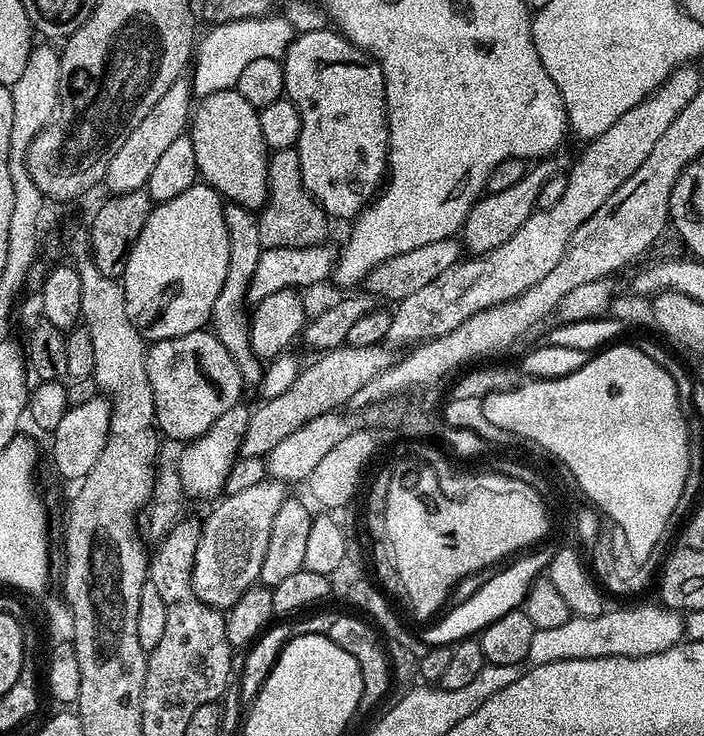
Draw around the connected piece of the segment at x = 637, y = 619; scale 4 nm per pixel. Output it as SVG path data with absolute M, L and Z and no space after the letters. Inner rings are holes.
M653 602L653 604L640 604L637 608L616 608L613 612L612 609L606 610L594 618L572 616L566 622L562 622L562 626L554 626L551 630L538 628L534 634L534 642L530 642L527 663L537 668L559 660L581 660L603 656L649 656L675 648L684 639L684 616L677 609L665 608Z

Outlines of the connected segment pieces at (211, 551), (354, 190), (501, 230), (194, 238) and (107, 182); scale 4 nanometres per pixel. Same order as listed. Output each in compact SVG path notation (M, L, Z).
M262 479L246 490L225 495L225 500L208 517L203 517L200 541L192 567L192 588L201 602L209 604L211 608L230 609L234 606L234 602L238 602L238 598L242 598L242 594L246 594L248 588L259 581L262 558L266 558L266 545L270 543L270 530L274 527L278 508L286 499L284 488L285 485L279 480Z
M328 28L320 29L317 32L299 33L293 39L287 52L284 53L282 63L284 65L284 90L287 99L292 101L292 105L296 107L298 114L302 118L302 130L300 131L300 137L295 149L296 153L300 155L304 188L322 205L329 217L336 219L337 216L340 220L349 219L348 221L351 221L353 218L359 216L376 199L382 185L385 183L388 171L388 107L386 106L386 98L384 97L384 75L382 74L380 65L368 53L351 44L339 31L329 30Z
M544 158L533 163L529 167L528 173L524 175L524 180L510 186L510 190L488 192L481 195L464 220L462 229L463 247L467 251L469 248L469 253L483 254L502 246L502 242L509 240L518 230L518 226L522 226L522 222L526 222L526 218L530 218L533 212L537 211L537 194L542 190L542 186L550 178L557 176L560 171L560 164L556 161L556 158Z
M198 182L190 190L182 190L178 198L156 204L142 226L142 234L128 251L124 262L122 287L130 322L144 336L145 341L155 342L178 338L182 334L199 332L211 321L218 290L226 279L226 265L230 263L230 238L224 217L225 201L209 184Z
M181 76L171 84L169 90L162 94L150 113L142 118L142 122L134 128L133 133L126 138L121 149L110 160L103 183L111 195L141 191L147 185L158 157L174 142L174 139L187 131L193 104L191 79Z

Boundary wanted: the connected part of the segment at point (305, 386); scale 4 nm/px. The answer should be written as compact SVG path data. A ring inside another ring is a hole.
M384 344L374 346L341 346L329 348L317 355L313 364L306 364L294 382L286 388L278 398L264 400L261 408L253 411L246 426L244 440L241 443L240 456L267 457L268 453L282 442L294 430L306 426L314 418L327 412L343 409L366 386L366 382L374 382L394 362L394 352ZM393 355L393 356L392 356Z

